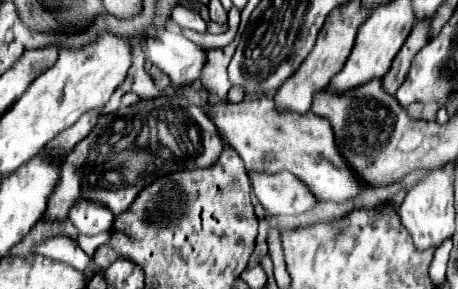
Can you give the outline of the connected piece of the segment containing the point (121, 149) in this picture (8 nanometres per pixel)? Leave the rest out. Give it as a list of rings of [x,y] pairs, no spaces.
[[[157,96],[141,100],[127,116],[103,114],[97,126],[61,162],[59,184],[51,192],[43,222],[65,220],[79,200],[107,206],[115,216],[125,212],[135,196],[157,176],[215,164],[223,150],[219,130],[201,106],[181,96]]]

